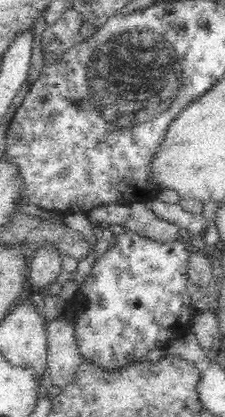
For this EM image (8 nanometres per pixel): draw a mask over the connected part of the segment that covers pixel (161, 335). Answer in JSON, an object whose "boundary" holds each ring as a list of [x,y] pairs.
{"boundary":[[[134,231],[116,235],[115,242],[96,259],[88,280],[76,292],[76,298],[84,298],[80,309],[86,310],[72,312],[76,324],[72,326],[72,333],[78,345],[80,362],[88,361],[90,365],[108,370],[124,368],[128,362],[140,364],[148,352],[162,349],[170,341],[184,338],[190,333],[193,317],[197,313],[188,291],[189,277],[186,277],[190,255],[185,240],[154,241]]]}

